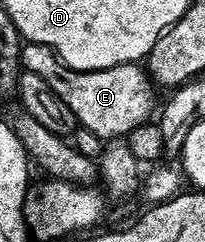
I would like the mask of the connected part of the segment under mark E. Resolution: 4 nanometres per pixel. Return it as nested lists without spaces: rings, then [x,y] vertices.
[[[25,43],[20,49],[20,63],[23,71],[38,74],[70,110],[74,110],[77,125],[94,134],[98,134],[106,142],[124,138],[128,132],[139,124],[145,123],[148,116],[157,107],[156,96],[152,93],[153,81],[147,71],[139,63],[119,64],[106,70],[93,72],[76,72],[62,63],[54,49],[45,44]]]

